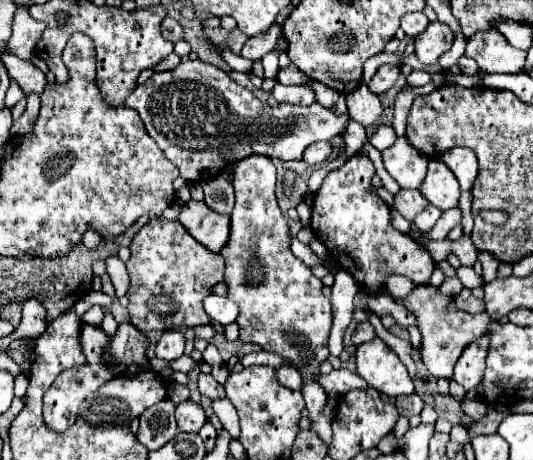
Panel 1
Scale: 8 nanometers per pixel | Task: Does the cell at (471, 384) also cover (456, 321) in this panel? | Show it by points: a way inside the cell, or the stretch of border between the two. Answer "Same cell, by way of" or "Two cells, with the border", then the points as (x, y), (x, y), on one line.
Two cells, with the border (452, 379), (455, 364), (461, 357), (463, 350), (471, 342), (485, 335)

